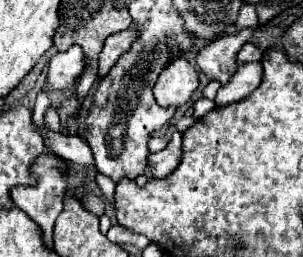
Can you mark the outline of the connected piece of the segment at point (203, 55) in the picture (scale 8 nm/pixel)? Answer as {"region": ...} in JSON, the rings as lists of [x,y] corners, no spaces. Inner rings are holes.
{"region":[[[240,30],[234,36],[222,36],[202,50],[194,54],[194,64],[198,70],[202,70],[210,80],[220,82],[222,86],[230,82],[230,78],[238,70],[238,52],[252,38],[252,32]]]}

